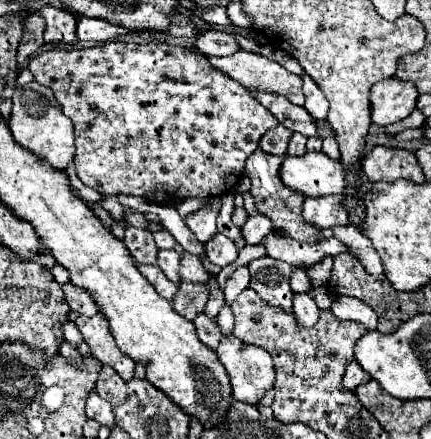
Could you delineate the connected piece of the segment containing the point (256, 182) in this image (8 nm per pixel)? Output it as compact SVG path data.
M255 150L247 158L247 172L249 172L249 178L251 178L251 194L257 202L257 210L273 222L275 230L281 230L281 232L289 234L291 238L295 238L299 242L315 244L315 242L321 240L321 230L317 226L309 226L303 220L301 208L303 208L305 196L301 196L297 192L291 192L291 188L283 186L283 180L281 180L281 174L279 174L281 164L283 164L283 156L271 156L271 154L265 154L263 150Z

